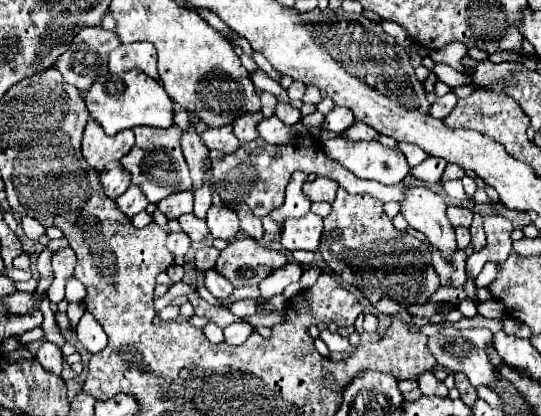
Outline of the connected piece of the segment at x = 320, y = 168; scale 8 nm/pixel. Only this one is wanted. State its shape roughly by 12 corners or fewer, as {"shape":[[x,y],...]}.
{"shape":[[315,140],[235,154],[209,152],[215,192],[269,216],[293,172],[327,176],[351,194],[401,202],[405,182],[383,186],[331,162]]}

